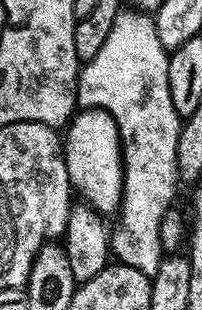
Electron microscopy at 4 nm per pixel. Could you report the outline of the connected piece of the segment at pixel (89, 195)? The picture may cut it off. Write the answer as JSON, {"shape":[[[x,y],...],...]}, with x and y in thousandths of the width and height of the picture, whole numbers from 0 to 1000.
{"shape":[[[391,348],[327,423],[317,490],[361,619],[485,687],[579,690],[604,655],[604,452],[574,384],[505,352]]]}

